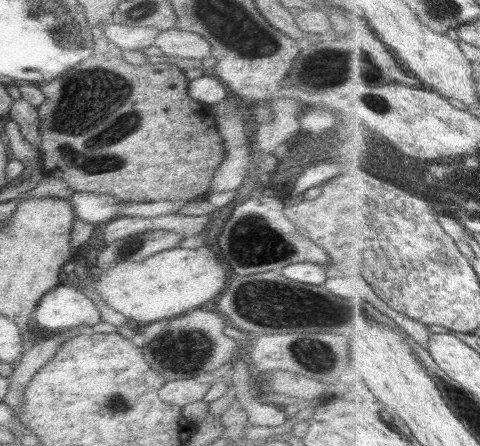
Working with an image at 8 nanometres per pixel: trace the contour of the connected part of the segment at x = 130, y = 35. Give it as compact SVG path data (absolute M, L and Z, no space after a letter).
M111 22L104 26L104 36L120 46L122 50L138 51L154 45L156 37L162 32L156 28L134 27Z

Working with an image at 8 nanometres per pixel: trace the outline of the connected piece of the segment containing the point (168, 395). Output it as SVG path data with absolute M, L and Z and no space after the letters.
M198 380L168 381L160 388L159 398L166 403L183 407L196 401L202 401L211 385L208 382L198 382Z

